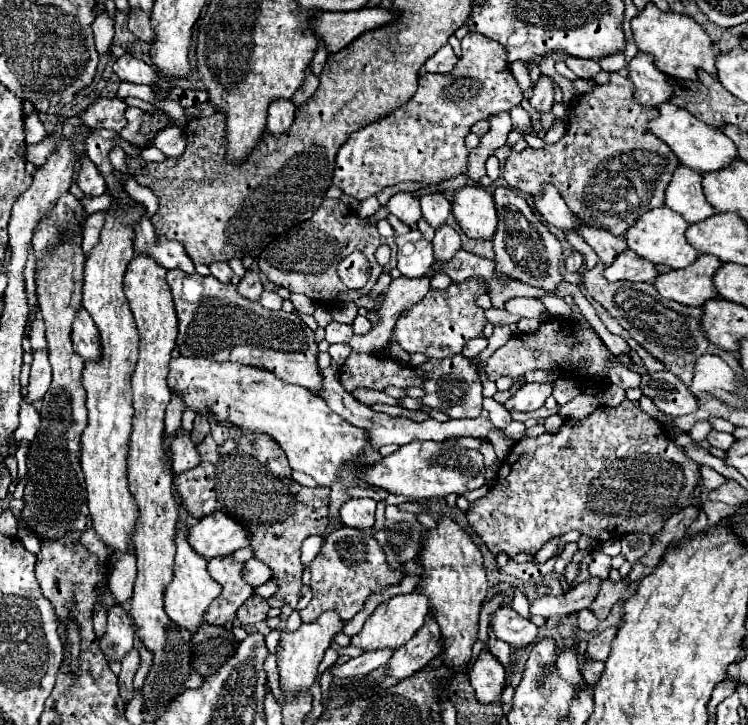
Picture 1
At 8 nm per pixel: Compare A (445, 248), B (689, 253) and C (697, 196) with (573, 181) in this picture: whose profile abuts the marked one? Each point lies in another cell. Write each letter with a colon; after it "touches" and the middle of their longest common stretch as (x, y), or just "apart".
A: apart
B: touches (640, 216)
C: touches (668, 183)

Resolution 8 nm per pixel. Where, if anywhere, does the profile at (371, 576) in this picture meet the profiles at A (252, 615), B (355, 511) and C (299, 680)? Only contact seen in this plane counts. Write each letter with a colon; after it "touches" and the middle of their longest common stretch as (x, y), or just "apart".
A: apart
B: touches (357, 528)
C: touches (325, 611)

